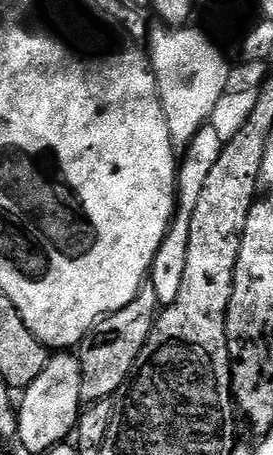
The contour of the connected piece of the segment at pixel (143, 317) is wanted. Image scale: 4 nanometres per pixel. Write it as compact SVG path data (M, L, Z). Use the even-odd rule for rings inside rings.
M150 281L144 283L138 295L122 309L105 317L81 342L79 395L83 404L109 400L124 385L146 339L152 330L159 308L154 287Z

